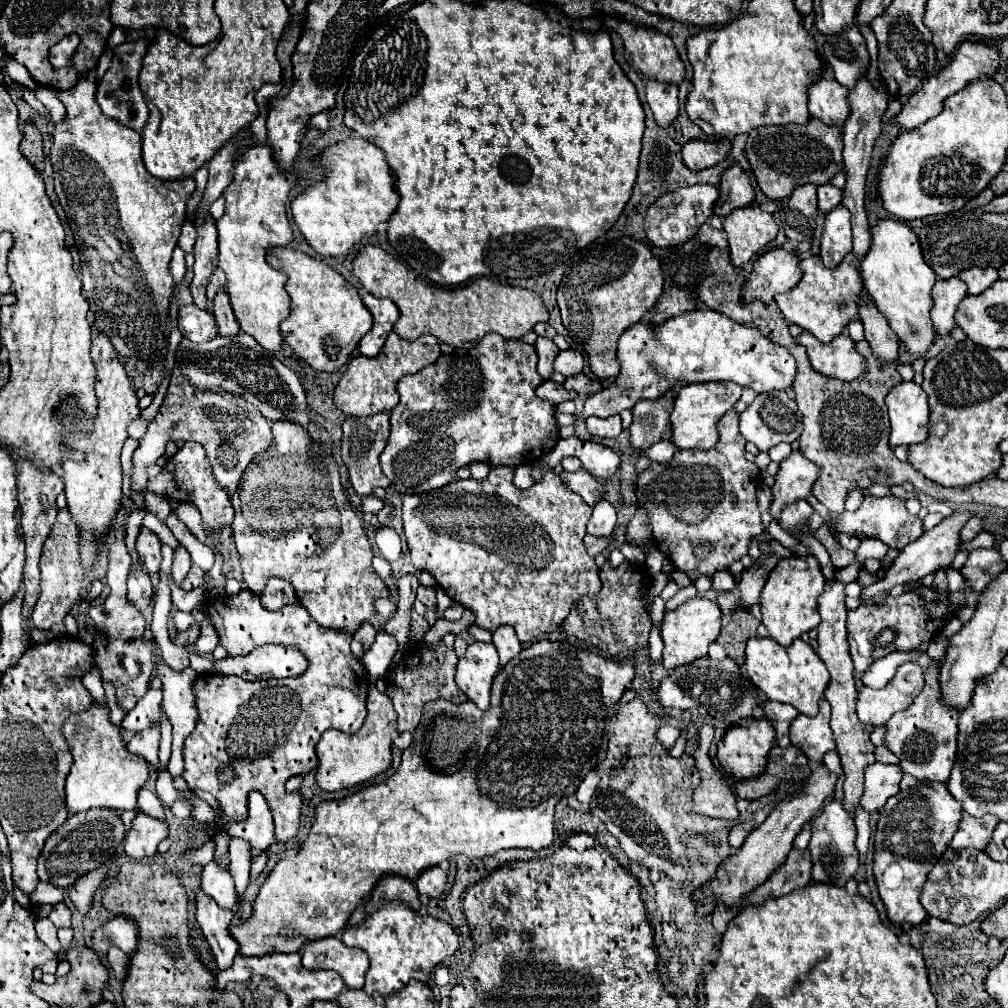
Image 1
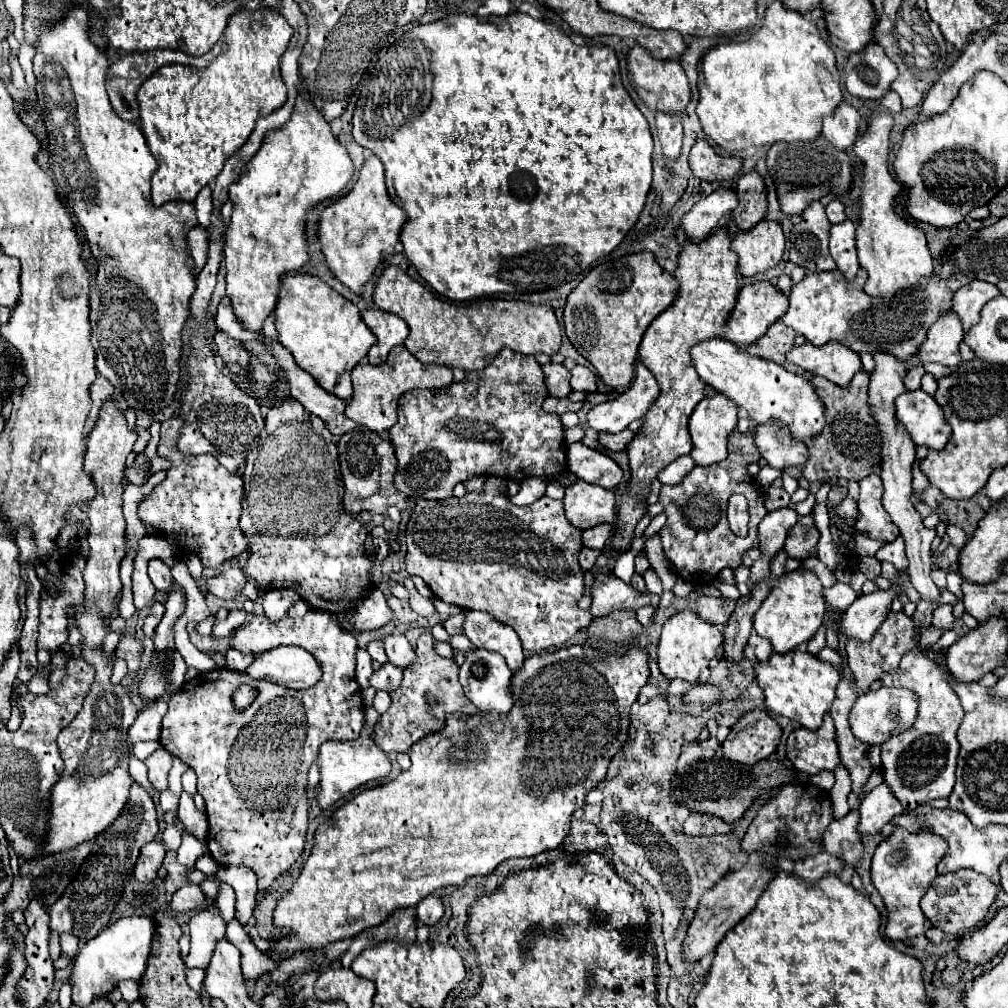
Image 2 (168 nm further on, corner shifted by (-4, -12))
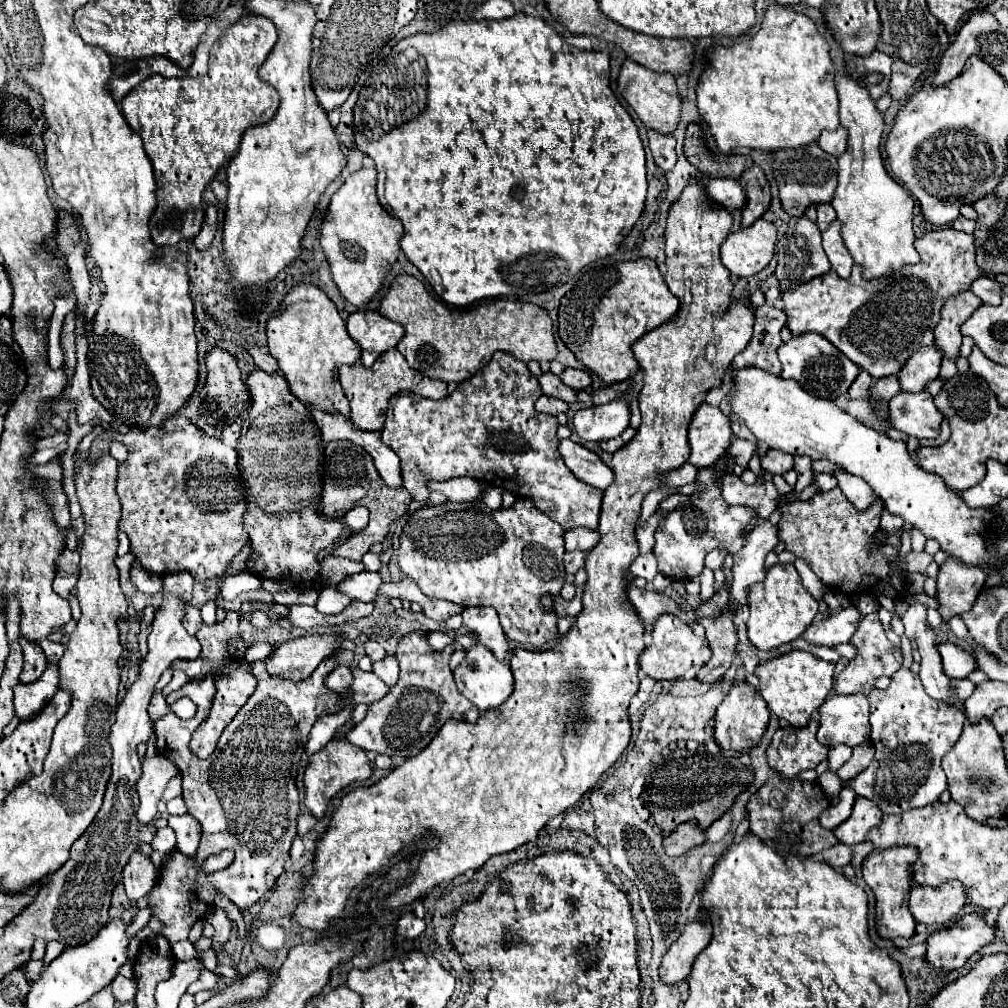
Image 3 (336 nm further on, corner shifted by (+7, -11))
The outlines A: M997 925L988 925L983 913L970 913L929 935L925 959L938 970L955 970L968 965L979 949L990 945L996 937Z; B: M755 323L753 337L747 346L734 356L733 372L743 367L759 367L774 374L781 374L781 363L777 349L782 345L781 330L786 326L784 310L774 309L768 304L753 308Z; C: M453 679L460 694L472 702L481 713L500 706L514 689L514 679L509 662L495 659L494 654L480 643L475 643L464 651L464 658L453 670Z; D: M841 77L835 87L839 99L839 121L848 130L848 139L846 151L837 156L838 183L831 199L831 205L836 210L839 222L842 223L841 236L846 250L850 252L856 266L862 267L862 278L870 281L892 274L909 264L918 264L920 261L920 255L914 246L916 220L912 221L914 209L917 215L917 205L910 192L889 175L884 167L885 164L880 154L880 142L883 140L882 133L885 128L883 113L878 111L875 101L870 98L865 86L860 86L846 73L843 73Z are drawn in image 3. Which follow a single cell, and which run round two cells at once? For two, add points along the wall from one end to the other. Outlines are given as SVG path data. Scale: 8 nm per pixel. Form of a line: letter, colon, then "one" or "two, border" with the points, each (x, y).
A: one
B: one
C: one
D: one

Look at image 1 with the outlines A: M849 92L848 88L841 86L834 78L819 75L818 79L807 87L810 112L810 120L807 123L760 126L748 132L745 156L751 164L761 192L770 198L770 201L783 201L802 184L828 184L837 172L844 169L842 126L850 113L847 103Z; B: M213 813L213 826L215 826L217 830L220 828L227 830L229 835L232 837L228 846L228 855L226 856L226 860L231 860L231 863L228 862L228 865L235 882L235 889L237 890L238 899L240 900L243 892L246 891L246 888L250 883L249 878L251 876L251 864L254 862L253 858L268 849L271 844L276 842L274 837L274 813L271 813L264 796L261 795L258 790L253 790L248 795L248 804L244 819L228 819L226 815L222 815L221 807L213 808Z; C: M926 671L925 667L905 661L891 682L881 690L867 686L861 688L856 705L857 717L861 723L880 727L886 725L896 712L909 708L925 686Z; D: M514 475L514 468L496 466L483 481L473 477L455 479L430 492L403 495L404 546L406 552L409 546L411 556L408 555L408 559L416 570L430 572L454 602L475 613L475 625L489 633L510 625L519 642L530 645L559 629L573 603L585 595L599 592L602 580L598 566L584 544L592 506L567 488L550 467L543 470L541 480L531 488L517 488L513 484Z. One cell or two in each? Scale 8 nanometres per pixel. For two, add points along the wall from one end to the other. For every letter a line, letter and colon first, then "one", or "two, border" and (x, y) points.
A: two, border (810, 117), (816, 117), (825, 123), (841, 127)
B: two, border (232, 837), (237, 836), (244, 839), (249, 844), (253, 857)
C: one
D: one

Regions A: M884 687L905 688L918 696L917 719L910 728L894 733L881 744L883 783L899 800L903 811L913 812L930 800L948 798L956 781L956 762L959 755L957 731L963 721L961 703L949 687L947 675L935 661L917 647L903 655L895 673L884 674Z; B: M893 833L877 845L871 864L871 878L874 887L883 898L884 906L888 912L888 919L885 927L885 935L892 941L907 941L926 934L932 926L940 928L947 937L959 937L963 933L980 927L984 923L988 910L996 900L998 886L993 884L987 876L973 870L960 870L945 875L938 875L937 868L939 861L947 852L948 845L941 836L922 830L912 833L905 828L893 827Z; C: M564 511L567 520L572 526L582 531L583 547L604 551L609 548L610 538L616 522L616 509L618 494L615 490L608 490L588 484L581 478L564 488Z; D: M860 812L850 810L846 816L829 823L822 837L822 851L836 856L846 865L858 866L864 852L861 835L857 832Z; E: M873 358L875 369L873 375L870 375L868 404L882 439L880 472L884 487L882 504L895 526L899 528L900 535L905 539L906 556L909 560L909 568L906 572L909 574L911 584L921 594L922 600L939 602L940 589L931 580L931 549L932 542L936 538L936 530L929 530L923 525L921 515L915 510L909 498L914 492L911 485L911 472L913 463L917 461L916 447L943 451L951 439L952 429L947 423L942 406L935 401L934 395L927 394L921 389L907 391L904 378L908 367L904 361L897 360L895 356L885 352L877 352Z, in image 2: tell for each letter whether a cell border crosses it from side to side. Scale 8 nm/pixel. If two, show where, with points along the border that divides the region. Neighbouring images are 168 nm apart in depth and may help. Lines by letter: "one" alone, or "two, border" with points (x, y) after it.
A: one
B: two, border (937, 874), (919, 902), (921, 910), (932, 925)
C: two, border (613, 525), (611, 523), (599, 523), (581, 530)
D: one
E: two, border (906, 391), (894, 400), (895, 415), (916, 446)

